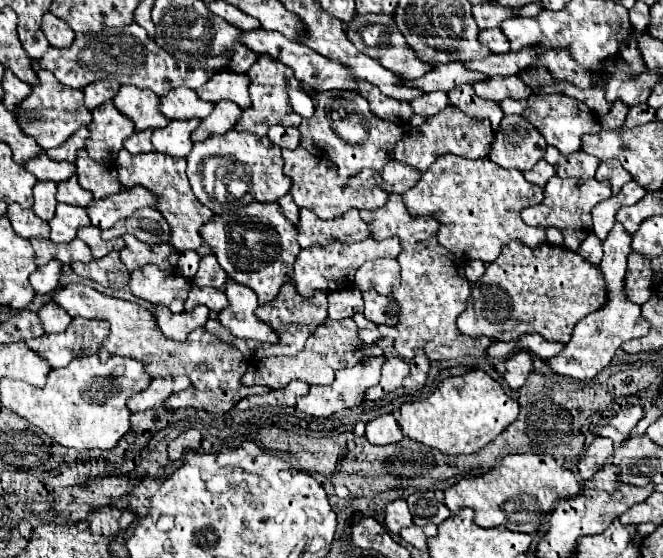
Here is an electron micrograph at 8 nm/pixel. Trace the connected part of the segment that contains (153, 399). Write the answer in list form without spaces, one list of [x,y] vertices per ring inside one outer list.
[[[179,376],[179,378],[153,378],[151,386],[147,390],[131,396],[127,406],[131,412],[143,412],[147,408],[163,404],[171,394],[185,390],[189,386],[191,386],[189,378],[183,378],[183,376]]]

